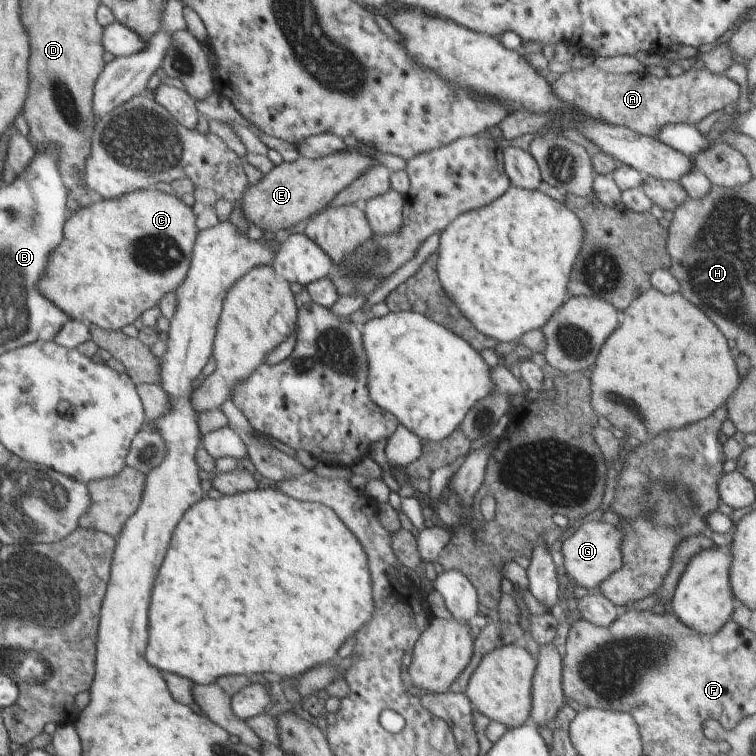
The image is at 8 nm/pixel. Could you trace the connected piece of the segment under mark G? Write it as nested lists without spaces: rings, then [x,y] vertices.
[[[602,520],[578,523],[570,538],[562,543],[565,574],[584,588],[596,588],[602,585],[611,574],[622,568],[622,530],[619,524],[611,524]]]

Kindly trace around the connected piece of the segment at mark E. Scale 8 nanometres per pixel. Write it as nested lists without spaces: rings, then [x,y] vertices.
[[[360,142],[361,146],[358,148],[350,148],[346,146],[342,152],[336,152],[336,154],[330,154],[330,156],[324,156],[324,158],[307,159],[300,157],[295,161],[284,161],[279,165],[274,165],[274,168],[264,175],[262,180],[258,180],[256,184],[248,183],[244,194],[242,194],[242,212],[244,212],[244,218],[248,224],[256,224],[258,228],[262,230],[271,230],[277,235],[281,235],[288,228],[300,224],[302,220],[308,220],[312,218],[314,214],[318,214],[322,211],[332,200],[334,200],[337,194],[340,194],[348,184],[352,184],[354,180],[358,180],[370,166],[374,166],[373,156],[380,155],[380,150],[374,146],[364,146]]]

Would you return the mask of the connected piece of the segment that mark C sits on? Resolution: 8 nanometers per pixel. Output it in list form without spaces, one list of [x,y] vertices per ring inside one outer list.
[[[153,188],[135,190],[114,200],[101,198],[100,202],[80,208],[68,217],[67,228],[63,229],[64,240],[48,258],[48,270],[36,288],[73,321],[96,324],[104,330],[121,329],[133,324],[146,310],[158,305],[164,295],[174,293],[184,282],[198,231],[192,207],[174,194]]]

